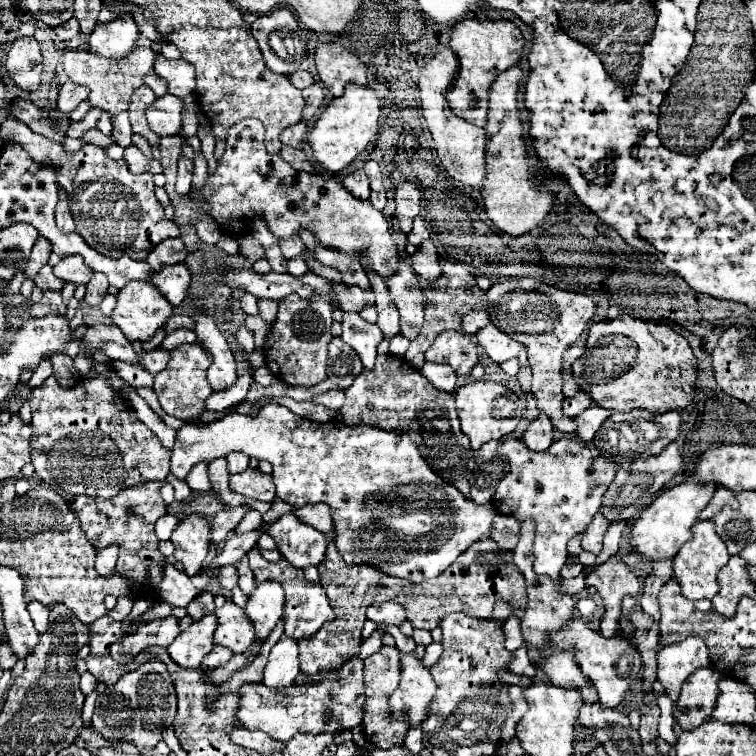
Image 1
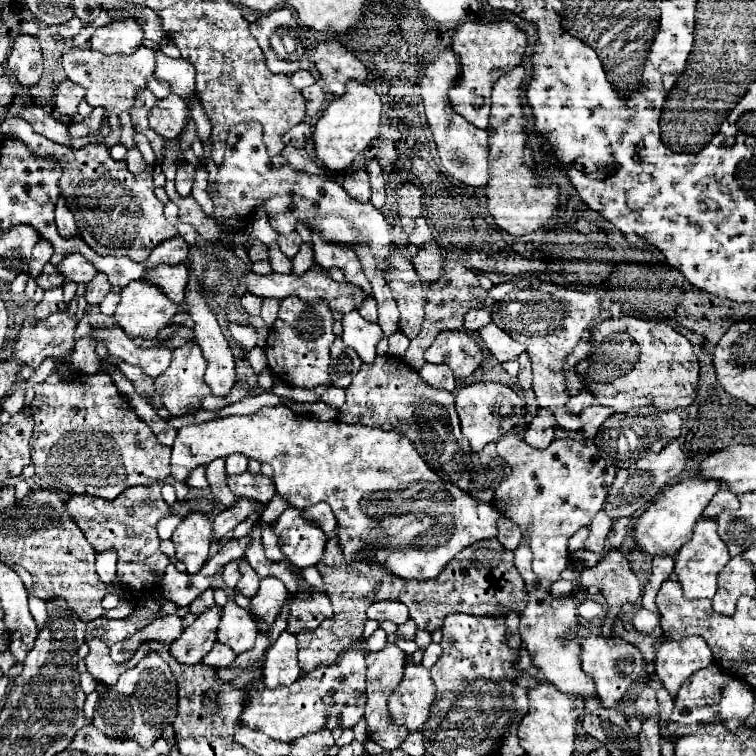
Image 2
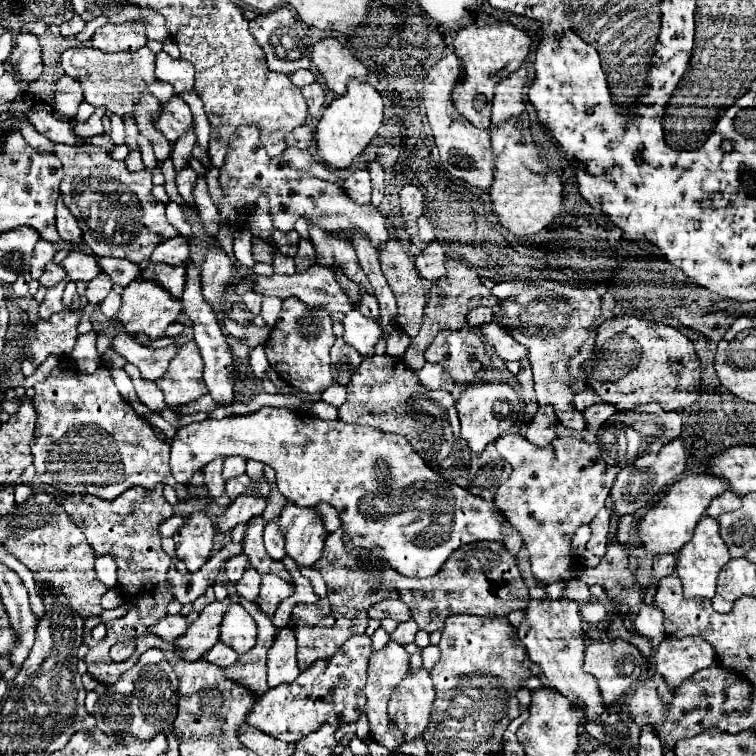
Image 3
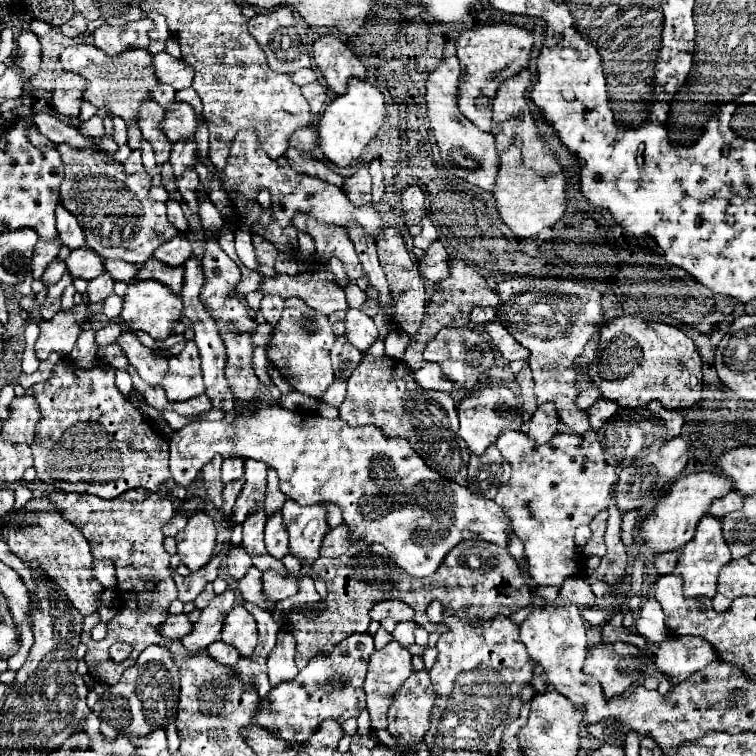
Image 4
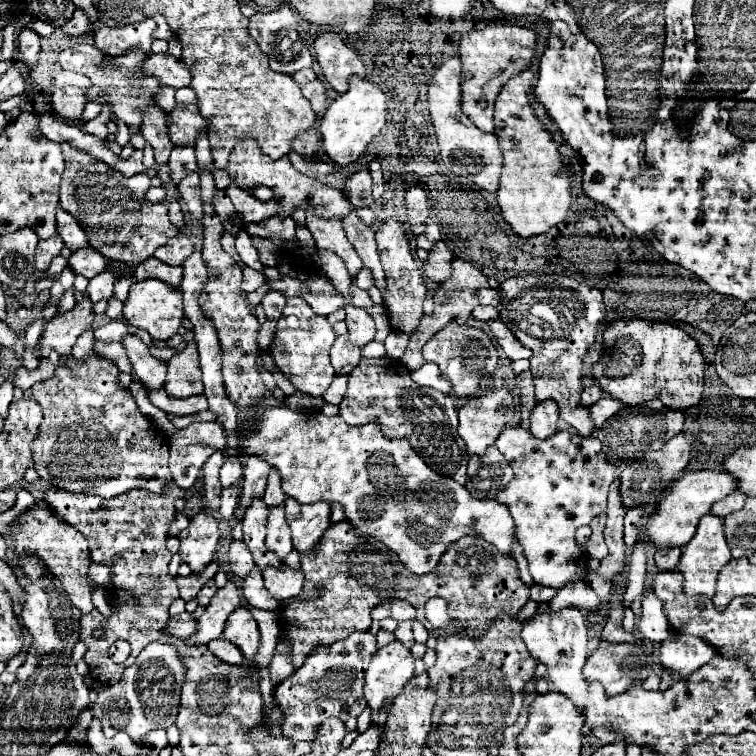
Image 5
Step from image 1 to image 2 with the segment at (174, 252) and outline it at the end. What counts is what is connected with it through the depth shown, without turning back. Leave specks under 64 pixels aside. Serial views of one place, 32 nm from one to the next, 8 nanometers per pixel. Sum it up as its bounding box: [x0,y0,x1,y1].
[148,236,188,266]

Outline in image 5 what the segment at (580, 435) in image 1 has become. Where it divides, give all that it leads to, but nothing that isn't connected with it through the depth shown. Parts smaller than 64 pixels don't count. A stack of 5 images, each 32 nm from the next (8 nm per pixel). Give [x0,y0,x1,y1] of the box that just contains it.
[590,396,622,428]

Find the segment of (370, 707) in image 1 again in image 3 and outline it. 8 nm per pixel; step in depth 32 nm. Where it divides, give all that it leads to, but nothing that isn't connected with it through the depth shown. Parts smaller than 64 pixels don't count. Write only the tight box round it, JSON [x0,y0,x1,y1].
[364,642,410,750]

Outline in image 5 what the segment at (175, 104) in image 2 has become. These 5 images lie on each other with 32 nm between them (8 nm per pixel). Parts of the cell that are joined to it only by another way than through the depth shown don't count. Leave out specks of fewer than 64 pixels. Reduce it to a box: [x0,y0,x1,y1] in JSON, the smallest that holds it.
[166,104,206,144]

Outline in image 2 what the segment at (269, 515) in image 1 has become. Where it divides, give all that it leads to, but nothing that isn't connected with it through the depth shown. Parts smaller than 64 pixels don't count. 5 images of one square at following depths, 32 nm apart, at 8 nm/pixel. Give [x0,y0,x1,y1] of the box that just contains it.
[262,494,290,524]

